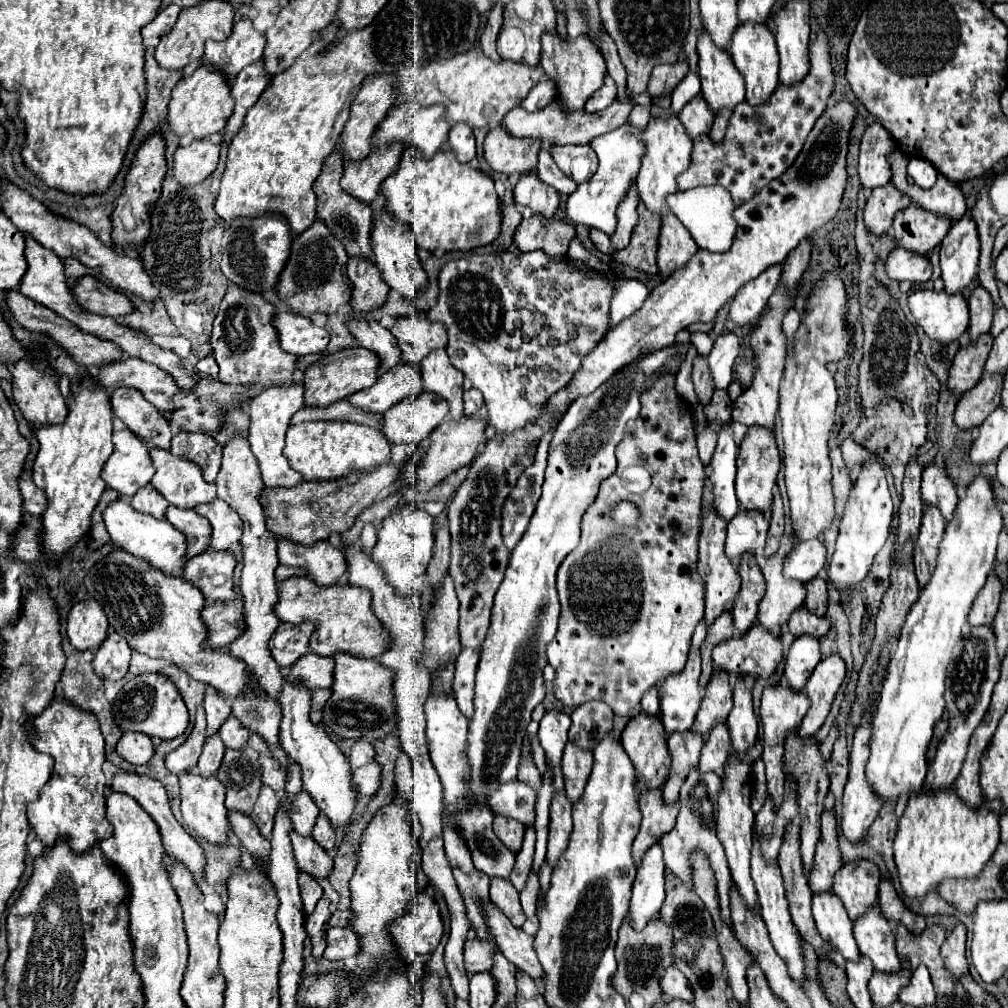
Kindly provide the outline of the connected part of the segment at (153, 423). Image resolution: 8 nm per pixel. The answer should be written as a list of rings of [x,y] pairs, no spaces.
[[[116,388],[110,394],[110,404],[114,414],[144,442],[162,450],[170,448],[172,432],[170,424],[164,420],[164,412],[148,404],[140,392],[132,388]]]

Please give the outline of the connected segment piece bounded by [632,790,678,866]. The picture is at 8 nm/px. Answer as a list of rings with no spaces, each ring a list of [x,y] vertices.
[[[648,790],[642,792],[640,796],[640,812],[642,812],[642,822],[640,822],[640,832],[634,840],[632,848],[632,858],[636,866],[640,866],[644,854],[652,844],[660,840],[662,834],[674,828],[676,824],[676,814],[678,814],[678,804],[672,804],[672,808],[664,808],[660,800],[660,790]]]

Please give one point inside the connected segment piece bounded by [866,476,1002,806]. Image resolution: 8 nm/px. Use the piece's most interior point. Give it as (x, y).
(912, 700)

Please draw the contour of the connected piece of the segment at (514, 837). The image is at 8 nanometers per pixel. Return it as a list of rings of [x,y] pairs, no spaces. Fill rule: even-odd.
[[[496,814],[494,816],[494,832],[504,844],[508,844],[514,852],[518,852],[520,846],[522,846],[522,838],[524,838],[526,826],[520,820],[516,820],[516,818],[508,818],[508,816]]]

